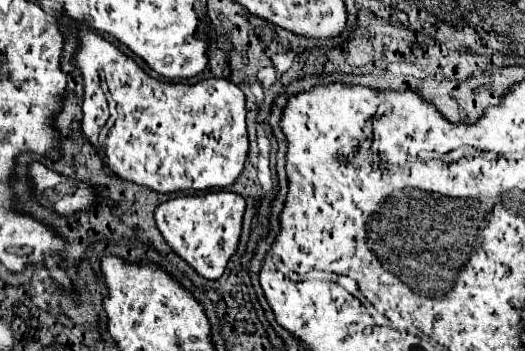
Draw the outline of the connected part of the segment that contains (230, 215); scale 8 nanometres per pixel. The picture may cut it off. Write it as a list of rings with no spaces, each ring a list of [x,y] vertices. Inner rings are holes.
[[[214,191],[206,195],[184,195],[178,199],[170,199],[154,209],[154,221],[162,237],[172,245],[172,251],[180,253],[180,257],[194,267],[198,275],[204,279],[218,279],[228,259],[234,255],[242,229],[244,215],[244,199],[236,193]]]

